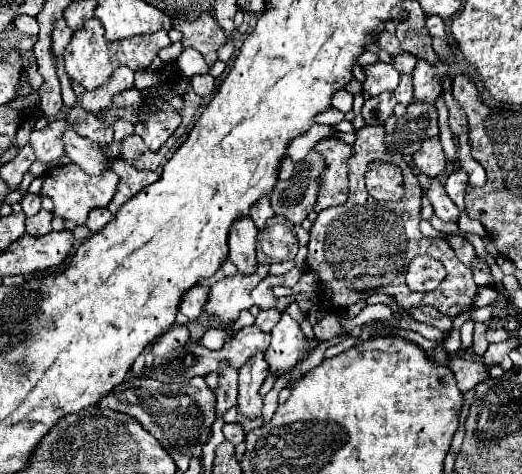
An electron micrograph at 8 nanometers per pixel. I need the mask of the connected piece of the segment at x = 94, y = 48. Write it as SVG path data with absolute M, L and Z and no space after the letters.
M88 19L84 23L84 27L72 35L72 41L70 41L68 49L64 51L66 73L72 81L80 83L86 91L94 91L94 89L106 85L108 79L112 77L112 73L118 67L130 67L132 71L146 69L152 63L152 59L158 55L158 51L162 47L168 47L168 45L170 45L170 39L168 39L166 31L156 31L156 33L148 33L148 35L108 43L104 39L104 29L102 29L100 21Z

